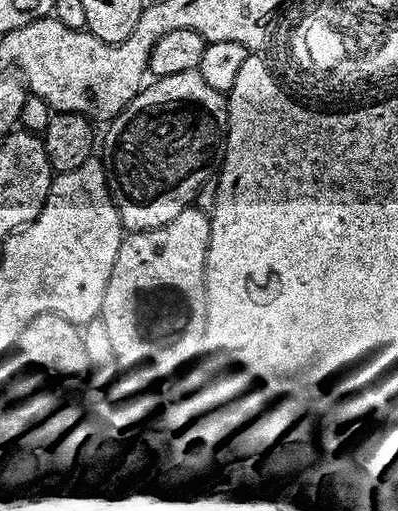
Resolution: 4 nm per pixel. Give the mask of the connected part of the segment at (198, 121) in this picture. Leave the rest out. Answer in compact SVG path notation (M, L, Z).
M183 70L183 74L156 77L146 83L141 93L114 120L108 121L105 149L99 159L105 166L109 192L117 207L126 233L146 232L171 222L196 201L207 178L218 171L229 138L229 101L226 93L214 90L201 72Z

